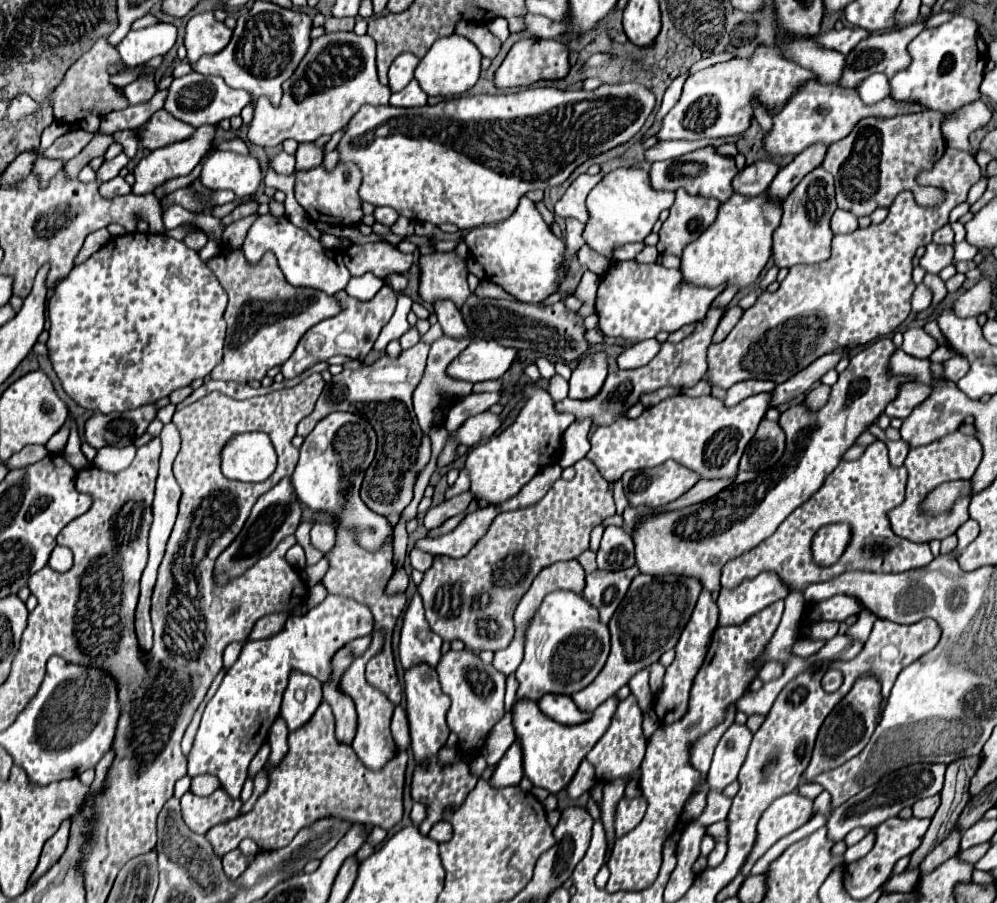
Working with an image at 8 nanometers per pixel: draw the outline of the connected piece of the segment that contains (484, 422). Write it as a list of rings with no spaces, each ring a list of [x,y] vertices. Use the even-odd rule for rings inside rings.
[[[481,413],[481,415],[475,415],[471,419],[465,421],[465,425],[459,427],[459,431],[455,433],[455,437],[459,439],[459,443],[471,447],[471,445],[477,445],[483,441],[493,437],[495,431],[501,427],[501,419],[499,415],[493,415],[493,413]]]

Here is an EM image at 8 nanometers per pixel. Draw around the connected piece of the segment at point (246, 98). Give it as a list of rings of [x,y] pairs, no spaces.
[[[189,73],[179,79],[173,79],[163,109],[175,115],[175,119],[181,119],[183,123],[189,123],[197,129],[201,125],[207,125],[207,119],[231,119],[233,115],[239,115],[249,101],[253,101],[253,95],[249,95],[249,91],[231,89],[221,77]]]

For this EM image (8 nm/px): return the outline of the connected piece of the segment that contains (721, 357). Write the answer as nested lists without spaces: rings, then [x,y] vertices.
[[[947,147],[945,155],[933,165],[933,169],[921,171],[921,175],[917,175],[919,185],[931,185],[945,191],[945,199],[939,205],[921,207],[917,205],[911,191],[903,191],[891,203],[889,215],[883,223],[879,225],[871,223],[865,229],[859,227],[853,233],[835,235],[831,257],[819,265],[791,267],[789,275],[781,281],[781,287],[775,293],[763,291],[757,297],[755,305],[743,313],[743,317],[727,335],[727,339],[709,347],[707,379],[723,389],[729,389],[731,385],[747,379],[769,379],[775,383],[783,383],[785,379],[791,379],[797,371],[813,363],[813,359],[819,359],[819,355],[843,347],[855,349],[893,333],[911,313],[911,295],[915,291],[911,269],[913,269],[913,257],[917,247],[927,246],[933,231],[949,223],[949,211],[967,199],[967,191],[971,189],[971,185],[979,181],[979,177],[981,177],[981,169],[975,157],[971,157],[965,151]]]

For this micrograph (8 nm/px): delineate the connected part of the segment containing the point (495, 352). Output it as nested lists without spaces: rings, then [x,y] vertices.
[[[475,339],[457,359],[453,359],[447,367],[447,375],[471,383],[499,379],[515,361],[517,351],[507,349],[499,343],[489,343],[483,339]]]

